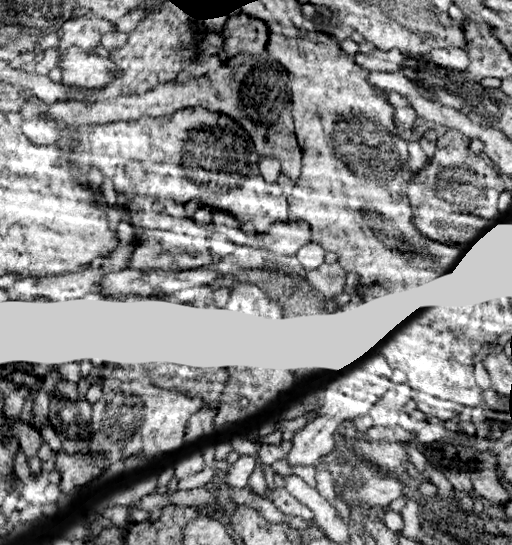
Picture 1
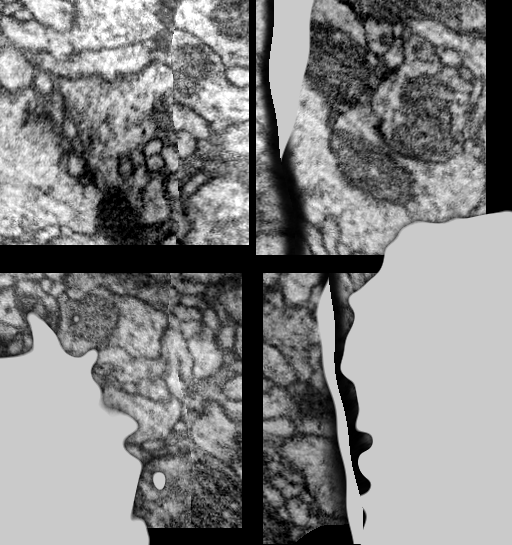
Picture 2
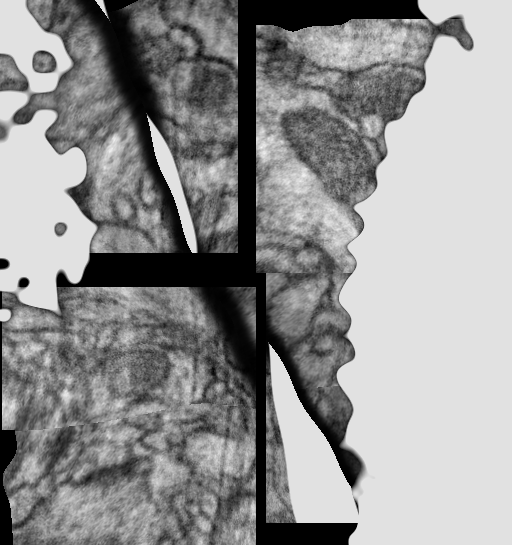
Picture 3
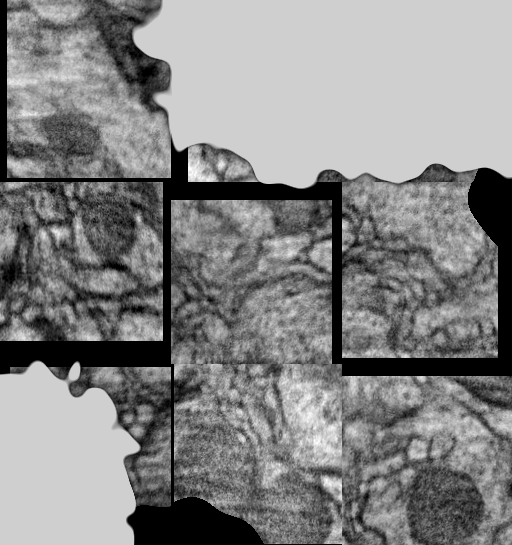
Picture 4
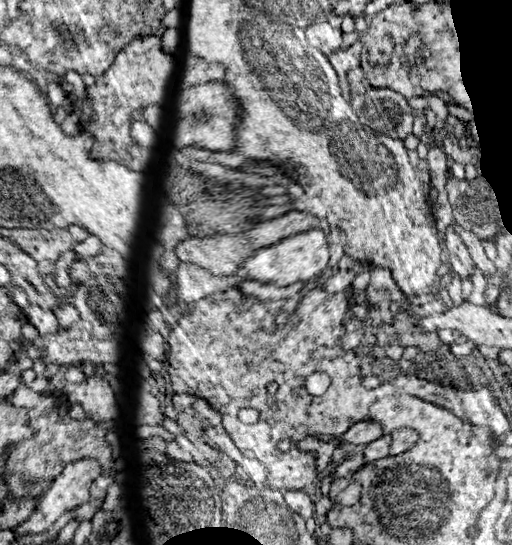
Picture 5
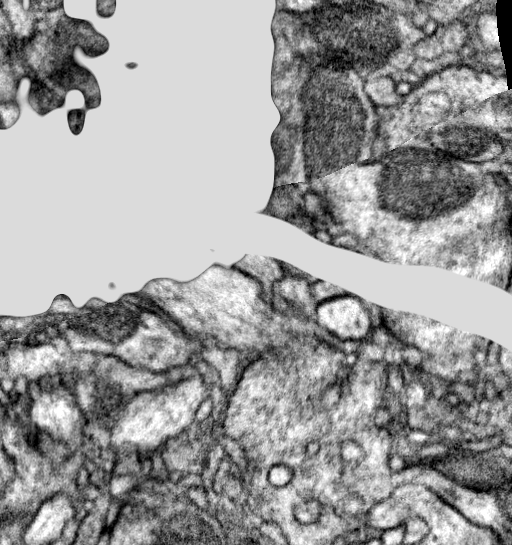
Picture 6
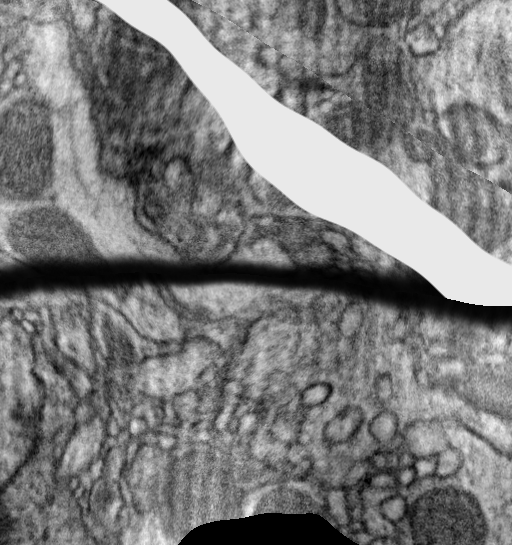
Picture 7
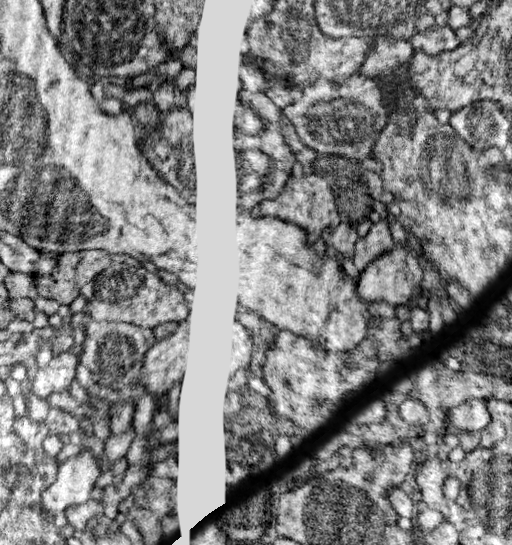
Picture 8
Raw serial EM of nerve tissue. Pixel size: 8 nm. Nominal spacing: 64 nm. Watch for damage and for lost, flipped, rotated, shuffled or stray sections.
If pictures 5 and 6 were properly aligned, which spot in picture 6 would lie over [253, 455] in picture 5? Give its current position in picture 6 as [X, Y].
[272, 520]

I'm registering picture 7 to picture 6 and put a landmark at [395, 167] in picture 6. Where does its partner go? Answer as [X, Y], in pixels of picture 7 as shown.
[442, 175]

